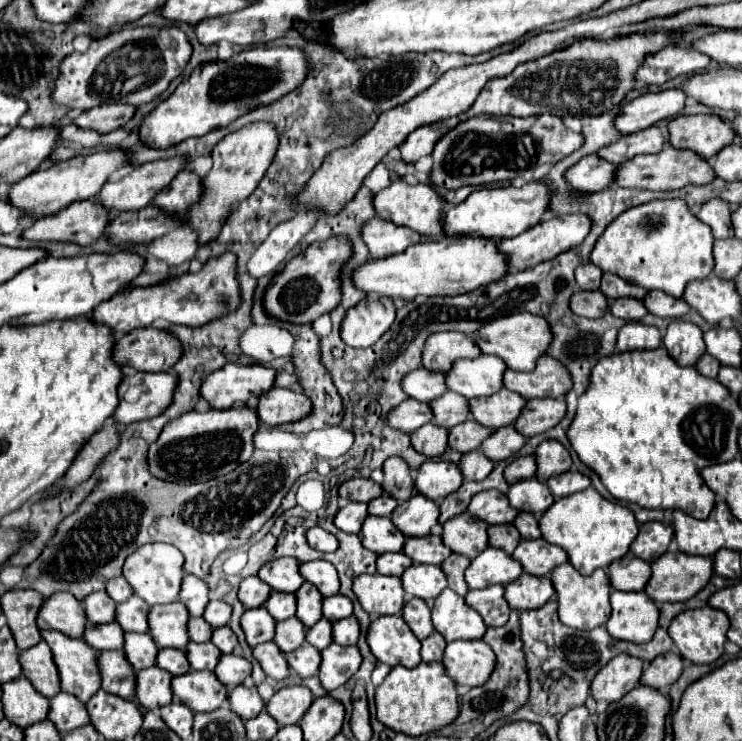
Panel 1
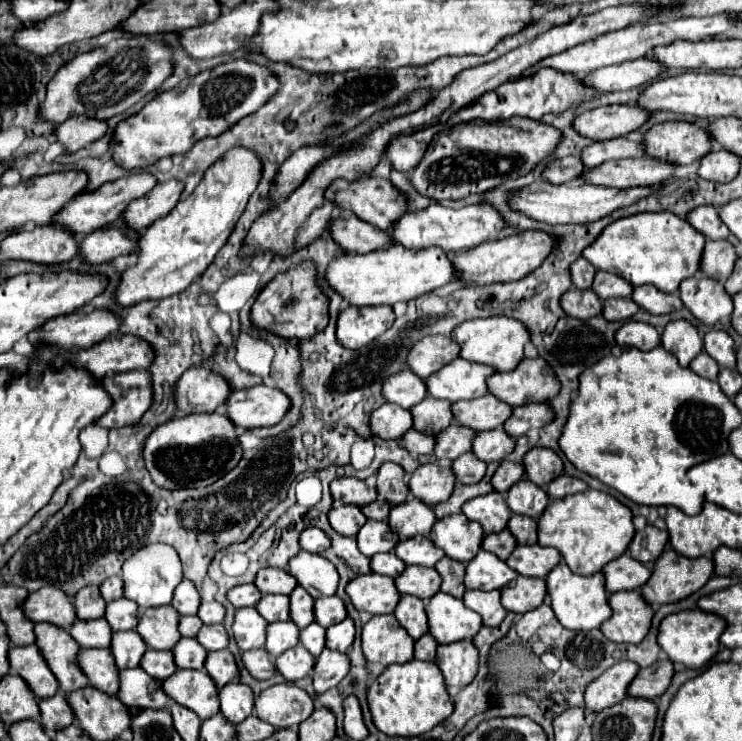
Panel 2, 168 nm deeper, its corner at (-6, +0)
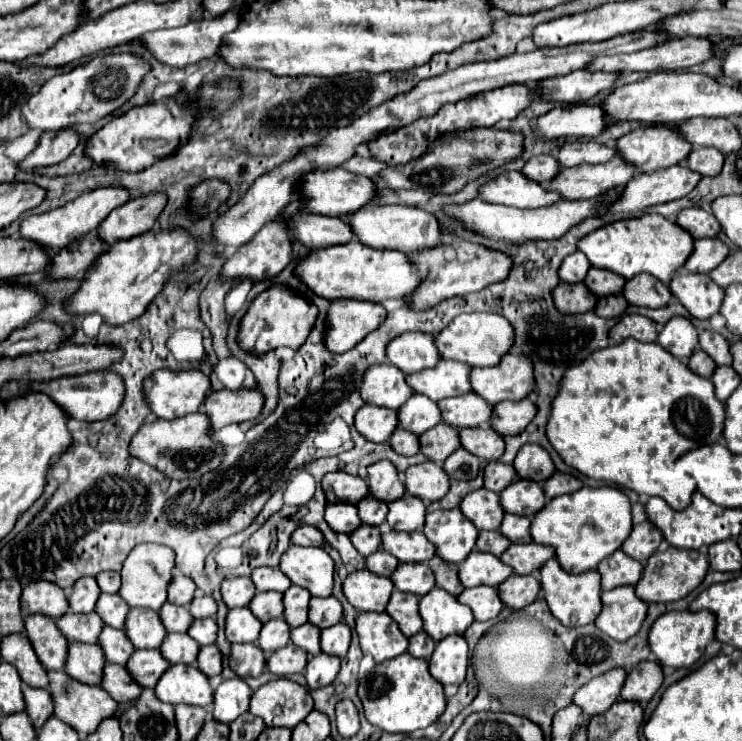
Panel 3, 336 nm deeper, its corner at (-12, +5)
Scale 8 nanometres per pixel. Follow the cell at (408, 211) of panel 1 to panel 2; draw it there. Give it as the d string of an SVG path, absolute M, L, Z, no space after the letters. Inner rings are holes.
M362 177L358 181L338 179L330 185L326 195L328 195L328 199L336 201L336 205L342 211L352 211L356 217L360 217L384 231L390 231L394 227L394 223L408 211L406 193L396 189L388 179L380 179L380 177Z

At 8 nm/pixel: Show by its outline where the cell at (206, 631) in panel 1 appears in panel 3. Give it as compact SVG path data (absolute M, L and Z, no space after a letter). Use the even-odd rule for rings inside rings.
M164 602L164 606L160 608L160 620L166 628L166 632L186 632L188 626L192 624L192 616L188 614L188 608L184 606L176 606L170 602Z

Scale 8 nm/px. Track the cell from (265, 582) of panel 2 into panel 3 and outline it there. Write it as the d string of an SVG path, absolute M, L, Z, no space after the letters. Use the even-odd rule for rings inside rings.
M256 568L250 576L250 580L254 582L257 592L266 592L275 590L276 592L284 592L290 588L288 578L284 578L284 574L280 574L278 568Z

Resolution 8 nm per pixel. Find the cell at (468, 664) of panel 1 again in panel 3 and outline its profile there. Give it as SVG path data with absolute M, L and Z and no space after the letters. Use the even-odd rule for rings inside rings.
M458 634L440 640L428 660L430 674L444 686L464 682L466 668L468 668L468 644Z

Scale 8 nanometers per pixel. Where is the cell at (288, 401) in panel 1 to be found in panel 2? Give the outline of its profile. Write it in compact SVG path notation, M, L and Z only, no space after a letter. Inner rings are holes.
M270 385L238 389L228 399L228 417L240 431L254 427L270 427L282 421L292 401L286 393Z

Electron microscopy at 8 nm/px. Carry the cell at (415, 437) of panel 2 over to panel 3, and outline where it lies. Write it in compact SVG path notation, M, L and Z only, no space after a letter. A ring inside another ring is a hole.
M396 428L390 436L390 446L394 452L402 454L402 456L414 456L420 452L420 442L416 434L408 434L406 430Z

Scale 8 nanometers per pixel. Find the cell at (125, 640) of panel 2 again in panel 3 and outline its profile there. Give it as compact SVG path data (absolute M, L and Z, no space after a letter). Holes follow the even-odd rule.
M110 626L102 628L98 636L98 646L102 648L106 662L120 664L120 666L124 666L124 662L134 652L134 646L128 642L128 638L124 638L124 630L116 630Z

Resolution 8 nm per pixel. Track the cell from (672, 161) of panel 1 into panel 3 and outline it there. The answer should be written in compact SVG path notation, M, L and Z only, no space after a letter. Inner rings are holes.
M612 158L604 164L580 164L560 170L548 184L548 190L558 192L562 200L586 200L626 184L632 174L634 170L628 170L620 158Z

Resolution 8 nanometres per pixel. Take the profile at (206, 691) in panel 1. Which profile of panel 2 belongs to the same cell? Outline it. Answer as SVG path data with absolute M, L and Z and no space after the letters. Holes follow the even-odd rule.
M178 669L162 687L176 703L194 711L200 719L208 719L220 711L218 687L206 671Z

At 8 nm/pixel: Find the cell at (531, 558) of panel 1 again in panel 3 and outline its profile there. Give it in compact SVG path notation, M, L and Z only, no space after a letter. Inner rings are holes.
M510 544L508 550L500 556L500 560L510 566L516 574L532 574L540 570L540 566L548 560L554 558L554 550L550 546L542 544Z

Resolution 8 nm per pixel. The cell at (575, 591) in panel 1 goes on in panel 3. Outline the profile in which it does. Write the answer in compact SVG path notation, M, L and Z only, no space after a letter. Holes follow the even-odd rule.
M556 558L548 560L540 568L540 584L544 592L544 600L550 608L550 612L568 628L586 626L596 620L596 614L600 614L600 574L596 570L588 570L582 574L570 574L560 568Z

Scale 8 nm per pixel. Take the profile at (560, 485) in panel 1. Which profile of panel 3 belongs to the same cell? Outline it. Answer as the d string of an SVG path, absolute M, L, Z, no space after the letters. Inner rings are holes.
M554 472L546 482L544 482L544 494L548 498L556 498L562 494L572 494L576 490L582 488L582 482L570 474L562 474L562 472Z

